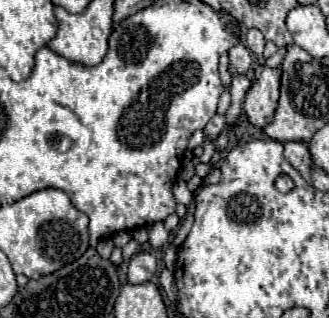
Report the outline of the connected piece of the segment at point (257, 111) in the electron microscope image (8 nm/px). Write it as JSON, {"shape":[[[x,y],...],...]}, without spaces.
{"shape":[[[258,65],[254,69],[254,83],[244,99],[244,113],[254,127],[264,127],[274,119],[280,97],[280,69]]]}

